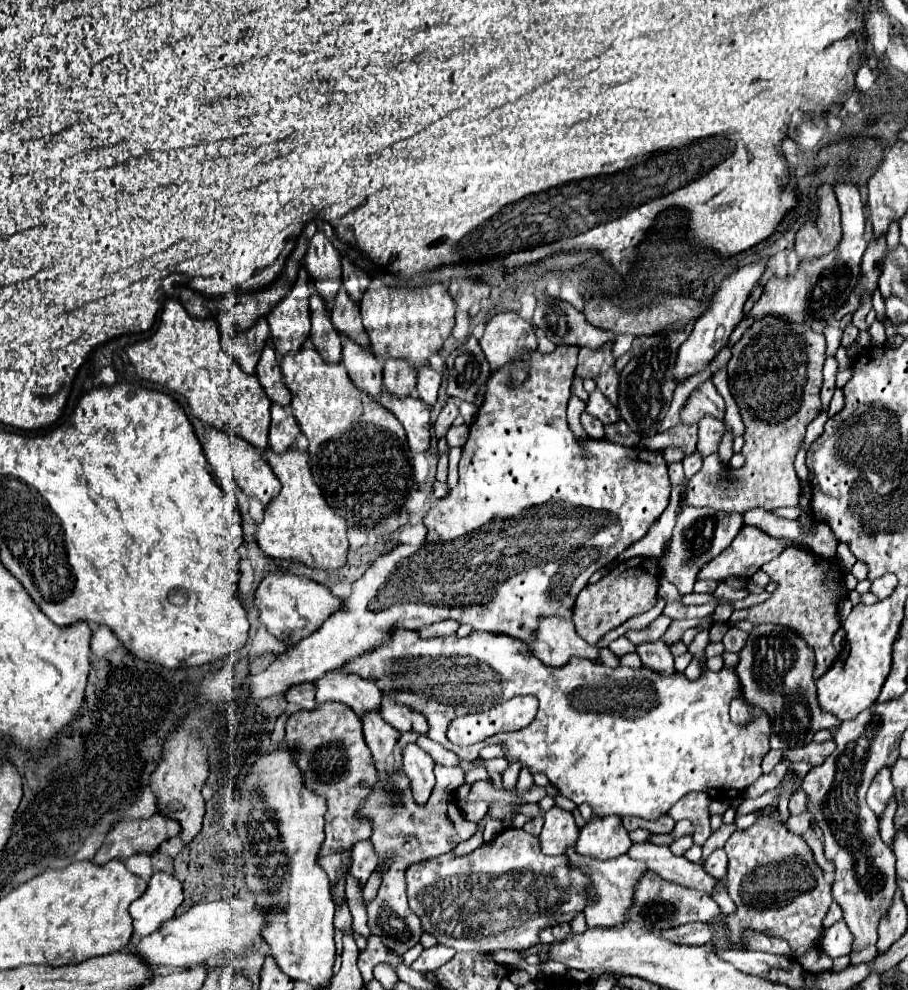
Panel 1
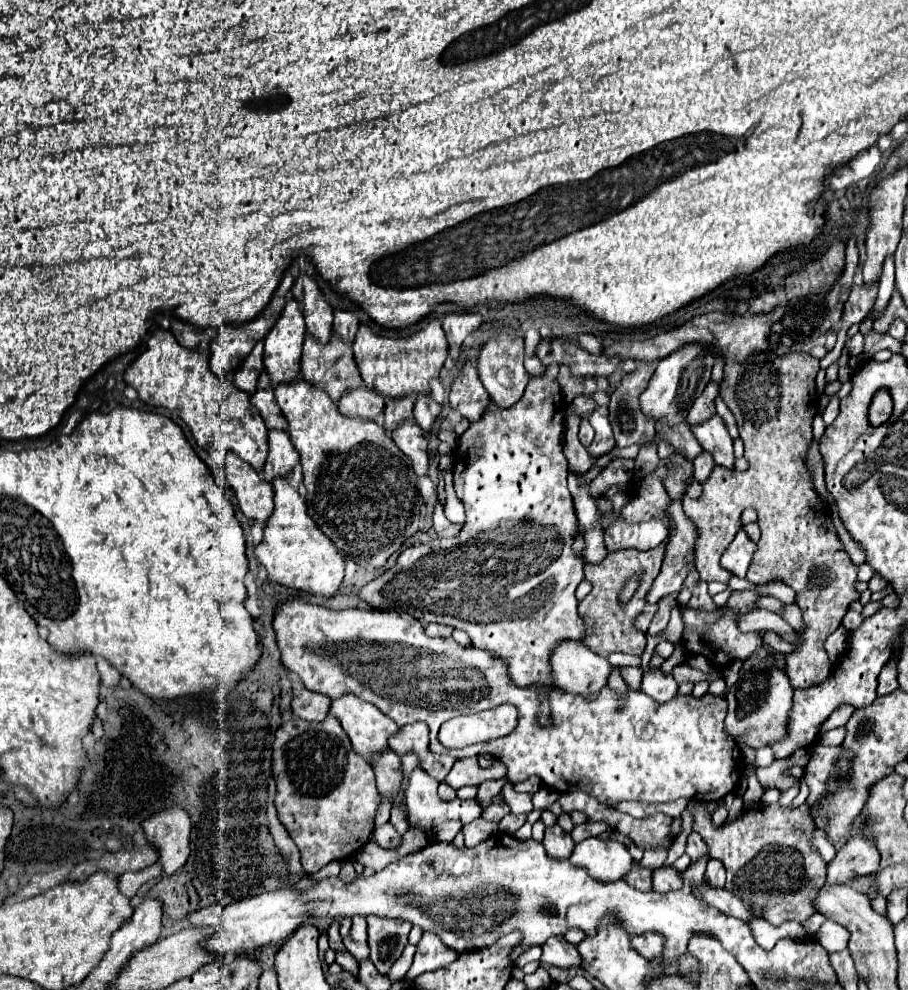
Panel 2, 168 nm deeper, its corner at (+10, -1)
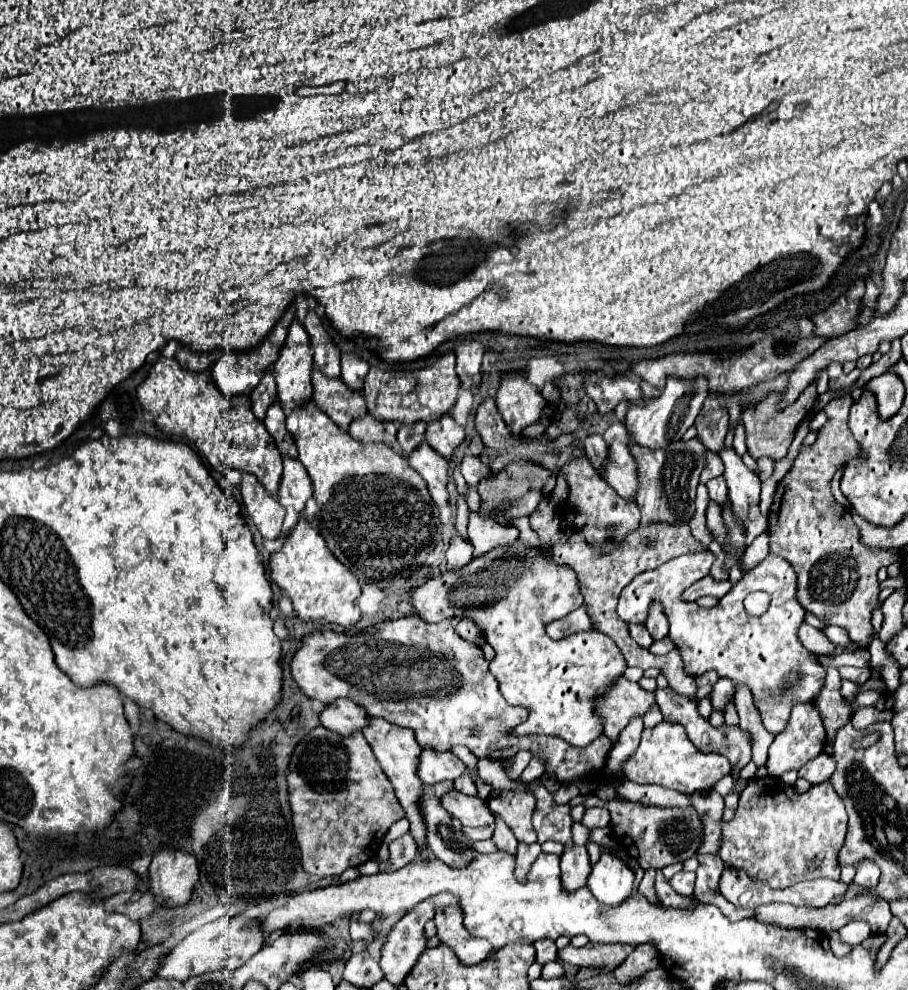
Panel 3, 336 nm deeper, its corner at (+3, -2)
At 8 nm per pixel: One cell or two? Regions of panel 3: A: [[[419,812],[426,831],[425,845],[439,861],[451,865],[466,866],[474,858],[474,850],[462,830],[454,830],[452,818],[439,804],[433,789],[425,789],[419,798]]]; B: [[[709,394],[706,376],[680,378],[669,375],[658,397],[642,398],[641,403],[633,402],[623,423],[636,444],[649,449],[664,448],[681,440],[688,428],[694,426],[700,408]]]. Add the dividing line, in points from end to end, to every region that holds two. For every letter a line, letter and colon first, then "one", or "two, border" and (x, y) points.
A: one
B: one

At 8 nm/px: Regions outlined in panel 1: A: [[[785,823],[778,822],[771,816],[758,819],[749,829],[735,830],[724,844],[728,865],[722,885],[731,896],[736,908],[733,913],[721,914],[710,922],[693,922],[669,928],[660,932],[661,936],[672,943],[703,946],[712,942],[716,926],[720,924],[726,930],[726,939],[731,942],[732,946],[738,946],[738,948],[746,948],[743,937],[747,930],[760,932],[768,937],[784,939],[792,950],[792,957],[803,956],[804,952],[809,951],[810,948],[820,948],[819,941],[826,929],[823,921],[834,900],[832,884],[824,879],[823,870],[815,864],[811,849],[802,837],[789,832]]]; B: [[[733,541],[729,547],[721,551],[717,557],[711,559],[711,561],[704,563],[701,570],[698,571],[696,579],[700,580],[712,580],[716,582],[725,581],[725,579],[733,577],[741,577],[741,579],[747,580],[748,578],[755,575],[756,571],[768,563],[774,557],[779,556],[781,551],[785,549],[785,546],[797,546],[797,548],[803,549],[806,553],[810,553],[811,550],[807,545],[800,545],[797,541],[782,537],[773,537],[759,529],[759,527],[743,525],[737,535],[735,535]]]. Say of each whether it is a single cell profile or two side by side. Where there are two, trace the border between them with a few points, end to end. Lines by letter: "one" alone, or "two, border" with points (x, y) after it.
A: one
B: one

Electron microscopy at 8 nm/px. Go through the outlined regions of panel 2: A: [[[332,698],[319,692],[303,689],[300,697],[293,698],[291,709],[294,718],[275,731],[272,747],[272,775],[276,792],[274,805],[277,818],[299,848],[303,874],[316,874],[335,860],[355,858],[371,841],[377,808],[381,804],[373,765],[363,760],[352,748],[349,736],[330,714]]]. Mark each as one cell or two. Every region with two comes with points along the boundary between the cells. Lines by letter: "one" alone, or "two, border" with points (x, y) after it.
A: two, border (329, 713), (322, 721), (312, 721), (298, 716), (294, 717)

